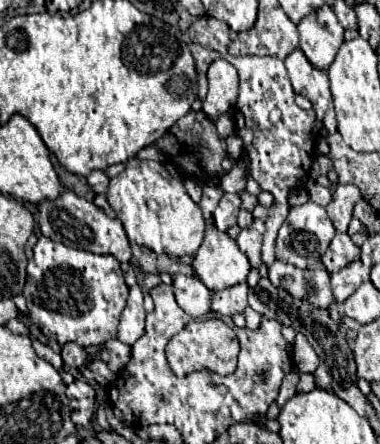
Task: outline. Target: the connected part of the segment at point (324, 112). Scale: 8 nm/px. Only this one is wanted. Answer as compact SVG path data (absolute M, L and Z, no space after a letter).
M300 49L292 51L286 57L286 69L294 91L312 103L316 119L322 123L318 135L326 137L330 133L336 133L336 113L334 113L328 75L310 65L310 61Z

